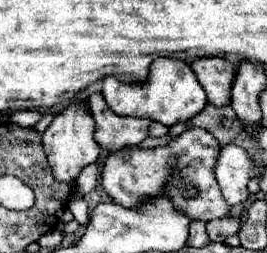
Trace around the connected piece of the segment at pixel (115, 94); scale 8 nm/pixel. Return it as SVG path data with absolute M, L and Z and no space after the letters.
M158 57L150 67L148 81L138 85L126 85L116 77L106 77L102 85L102 95L108 107L116 115L142 117L142 119L158 121L166 127L172 127L178 121L190 121L196 113L200 113L200 109L204 109L204 103L208 103L206 93L202 85L198 85L190 65L186 61L178 61L170 57Z

